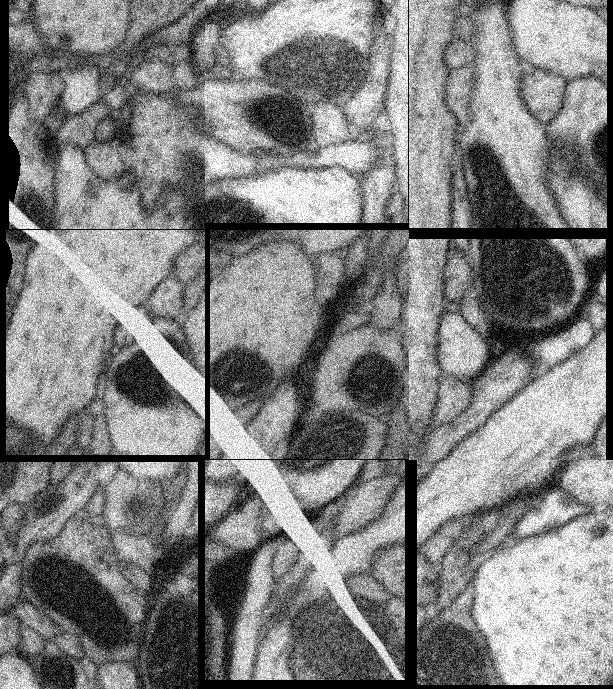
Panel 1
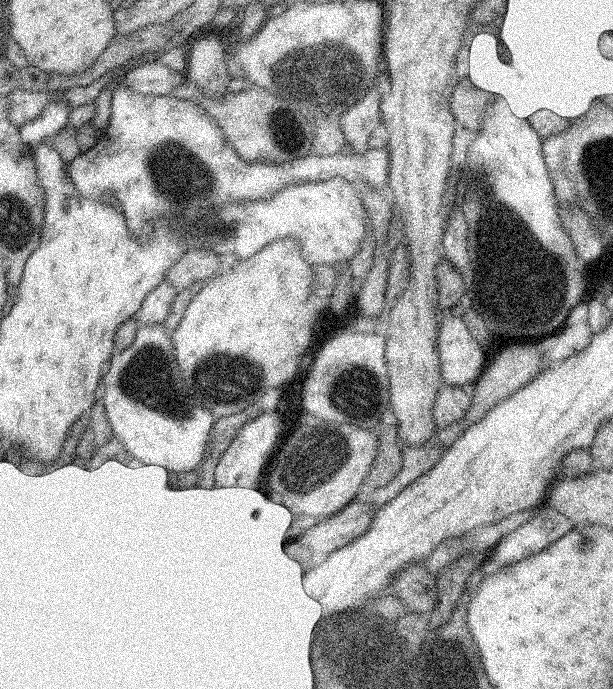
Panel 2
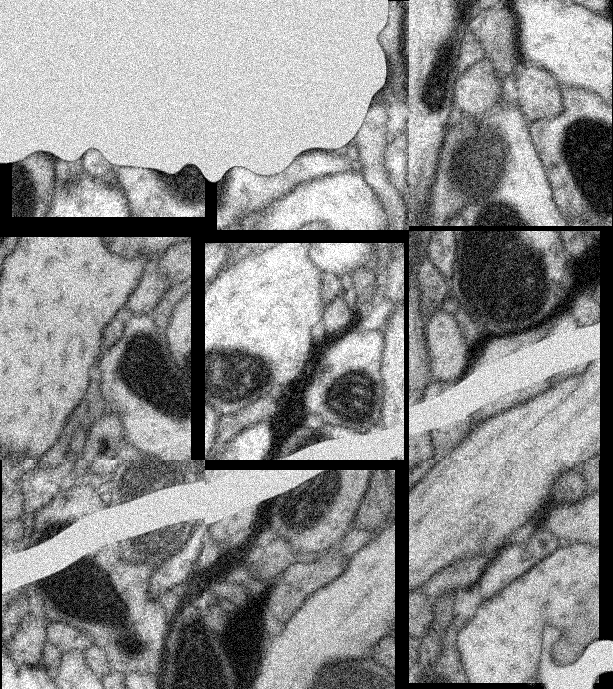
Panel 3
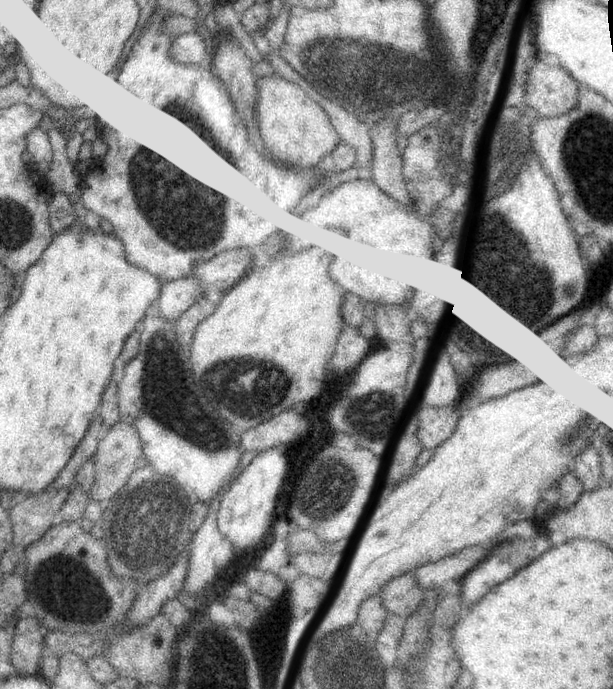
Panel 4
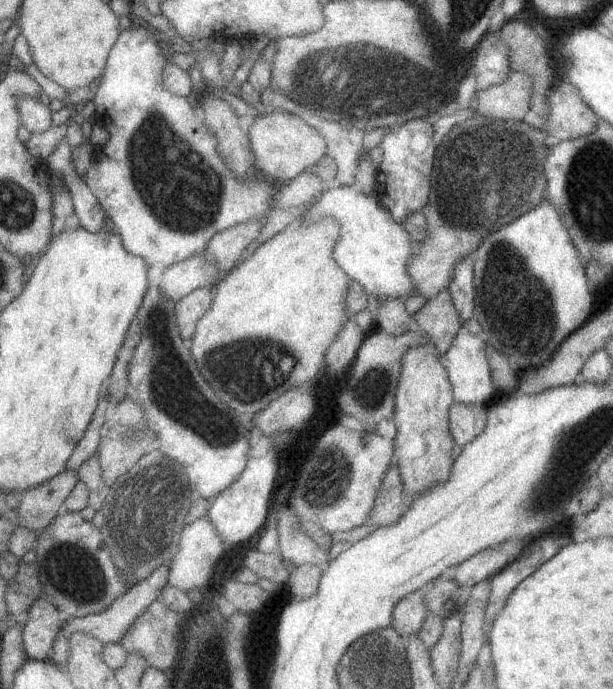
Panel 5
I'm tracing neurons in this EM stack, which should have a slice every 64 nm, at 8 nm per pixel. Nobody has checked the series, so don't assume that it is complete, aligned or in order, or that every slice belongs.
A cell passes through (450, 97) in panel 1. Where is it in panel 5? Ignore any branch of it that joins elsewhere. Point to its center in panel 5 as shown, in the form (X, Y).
(509, 101)

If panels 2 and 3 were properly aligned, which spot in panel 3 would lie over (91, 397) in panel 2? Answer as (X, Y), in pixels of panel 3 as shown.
(84, 385)

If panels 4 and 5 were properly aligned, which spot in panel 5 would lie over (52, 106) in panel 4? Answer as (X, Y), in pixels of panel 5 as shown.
(50, 81)

